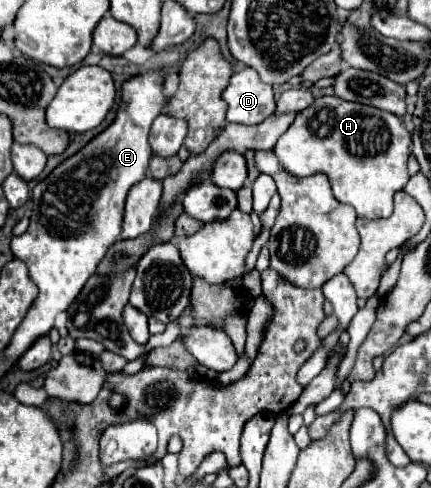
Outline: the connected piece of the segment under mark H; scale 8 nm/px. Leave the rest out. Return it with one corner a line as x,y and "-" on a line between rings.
324,95
296,113
294,123
278,139
274,153
280,165
296,177
326,173
340,203
352,205
358,217
378,219
392,213
394,193
410,179
406,169
410,141
410,133
398,115

